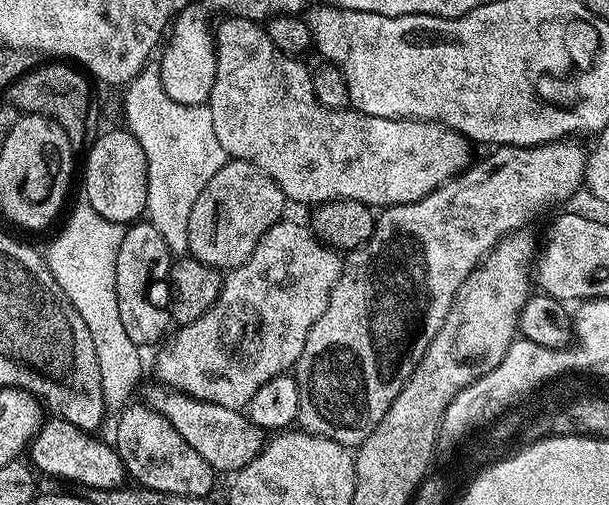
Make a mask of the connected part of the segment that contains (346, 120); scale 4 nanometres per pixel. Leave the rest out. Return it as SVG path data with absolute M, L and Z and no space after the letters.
M223 17L221 21L213 31L216 80L208 103L216 140L220 140L220 148L224 148L231 159L250 162L264 171L291 203L321 204L347 198L360 200L371 208L399 206L428 196L428 192L471 165L470 139L443 122L425 122L422 118L373 118L353 108L324 108L314 95L311 71L306 71L302 60L278 50L259 23L249 18Z

